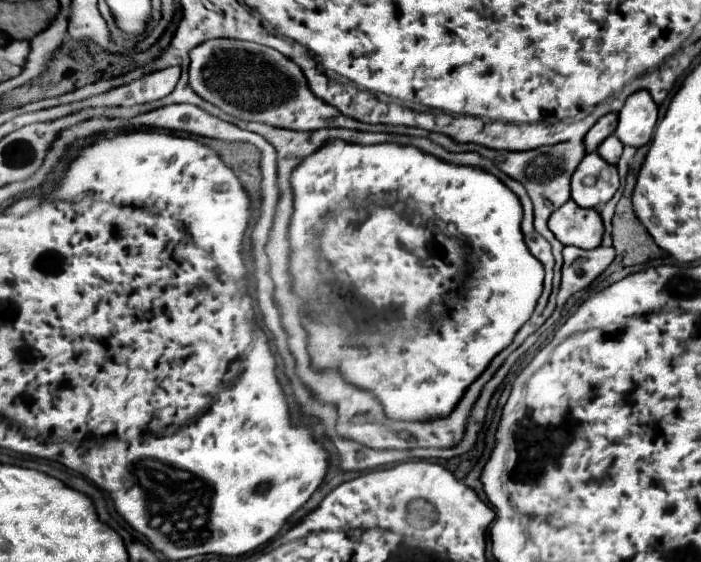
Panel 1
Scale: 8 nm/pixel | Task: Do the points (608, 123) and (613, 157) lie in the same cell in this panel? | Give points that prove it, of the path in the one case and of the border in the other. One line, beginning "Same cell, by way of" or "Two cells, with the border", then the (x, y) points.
Two cells, with the border (596, 152), (597, 148), (599, 148), (600, 146), (600, 143), (603, 143), (604, 139), (607, 139), (609, 136), (612, 136), (615, 133)

